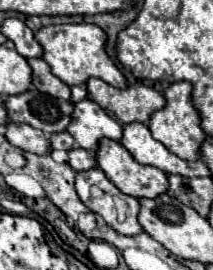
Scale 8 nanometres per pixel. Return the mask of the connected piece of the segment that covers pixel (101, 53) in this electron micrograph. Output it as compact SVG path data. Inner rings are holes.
M56 24L56 26L46 26L34 32L36 42L42 46L44 54L42 58L48 62L52 68L52 74L60 78L68 86L84 84L88 78L100 78L108 82L114 88L126 88L126 78L122 72L116 68L116 64L110 60L110 56L104 50L106 44L106 34L100 30L96 24Z

